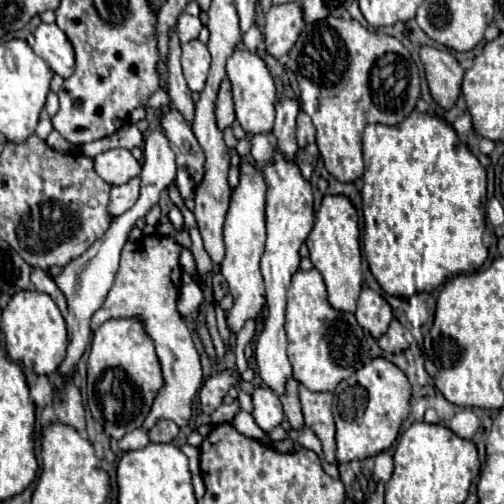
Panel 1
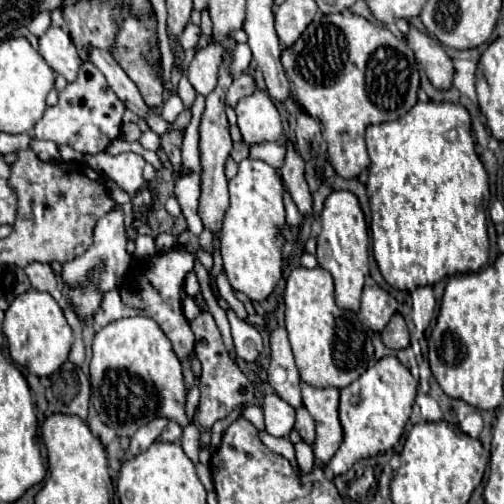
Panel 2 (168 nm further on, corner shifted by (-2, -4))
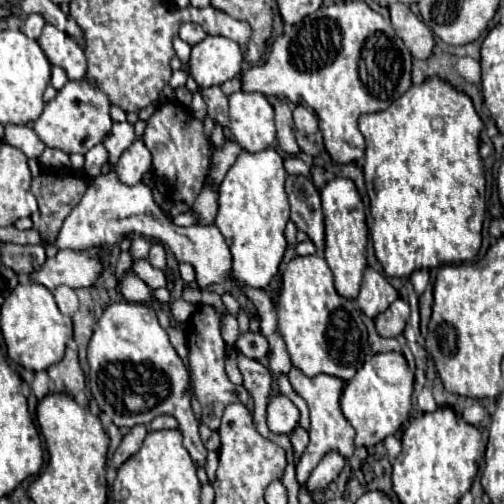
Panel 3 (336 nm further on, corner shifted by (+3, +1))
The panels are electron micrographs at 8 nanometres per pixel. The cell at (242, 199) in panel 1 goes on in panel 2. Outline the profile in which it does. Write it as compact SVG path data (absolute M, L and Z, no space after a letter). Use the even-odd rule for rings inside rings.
M243 159L239 173L229 181L231 205L223 219L221 257L229 283L245 293L253 303L265 301L281 279L281 239L279 227L285 225L283 185L277 169L263 161Z

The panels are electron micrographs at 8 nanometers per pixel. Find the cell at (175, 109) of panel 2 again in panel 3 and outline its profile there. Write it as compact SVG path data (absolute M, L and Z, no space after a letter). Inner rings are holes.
M138 120L134 127L136 140L132 142L132 146L128 150L124 150L124 154L118 160L118 168L116 168L120 180L128 186L138 184L142 180L142 176L152 170L152 154L141 140L146 128L146 121Z

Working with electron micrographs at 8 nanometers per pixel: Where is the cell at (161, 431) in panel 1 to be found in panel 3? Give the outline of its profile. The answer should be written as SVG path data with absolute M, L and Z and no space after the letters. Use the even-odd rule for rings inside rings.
M158 416L150 422L152 430L164 430L164 428L178 428L178 420L174 416Z

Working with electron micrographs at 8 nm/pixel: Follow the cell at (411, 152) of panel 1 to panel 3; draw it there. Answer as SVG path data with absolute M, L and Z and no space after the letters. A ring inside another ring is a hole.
M438 76L426 78L386 110L362 114L358 126L366 138L364 176L374 218L370 236L384 272L408 278L420 268L474 260L484 218L476 208L478 186L484 186L478 152L484 124L470 96Z

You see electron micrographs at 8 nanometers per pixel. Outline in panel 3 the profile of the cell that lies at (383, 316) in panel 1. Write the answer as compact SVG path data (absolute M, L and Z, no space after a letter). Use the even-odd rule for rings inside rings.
M370 266L364 270L364 280L362 280L362 288L358 294L358 304L360 310L370 316L376 318L380 312L384 312L394 300L398 298L398 292L394 290L394 286L376 270L372 270Z

